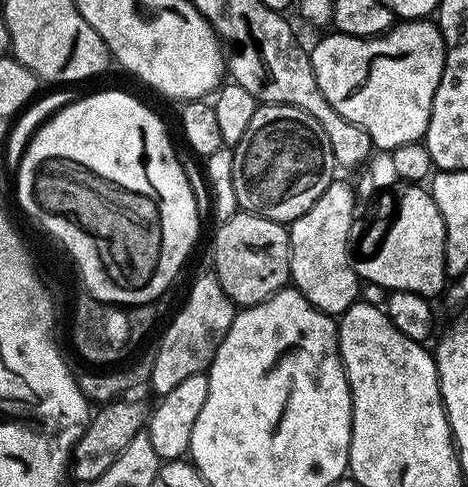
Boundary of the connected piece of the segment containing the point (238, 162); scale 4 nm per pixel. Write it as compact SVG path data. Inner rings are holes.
M257 104L246 135L232 149L232 158L237 206L245 213L281 223L299 219L338 173L334 151L330 151L322 127L293 105Z

